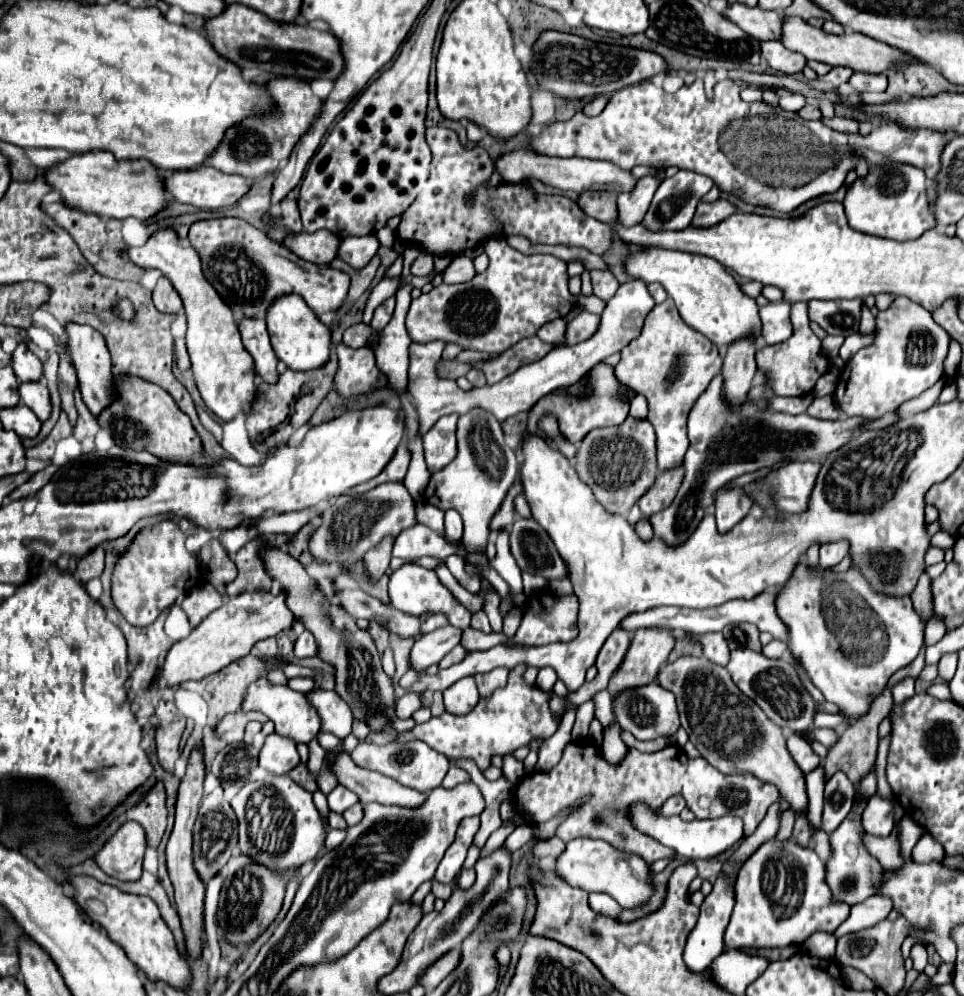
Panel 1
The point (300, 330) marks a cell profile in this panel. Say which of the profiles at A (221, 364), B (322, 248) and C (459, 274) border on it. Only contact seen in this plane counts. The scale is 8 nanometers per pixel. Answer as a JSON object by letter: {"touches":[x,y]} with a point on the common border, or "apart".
{"A":"apart","B":"apart","C":"apart"}

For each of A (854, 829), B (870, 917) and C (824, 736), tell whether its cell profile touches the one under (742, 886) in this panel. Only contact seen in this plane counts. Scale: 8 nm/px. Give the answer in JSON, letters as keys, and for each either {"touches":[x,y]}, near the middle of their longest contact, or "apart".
{"A":{"touches":[829,891]},"B":{"touches":[843,921]},"C":"apart"}

